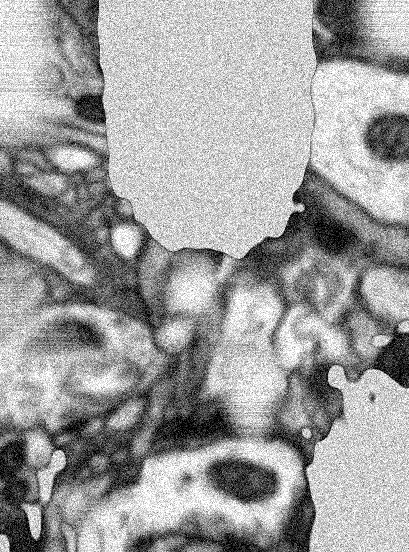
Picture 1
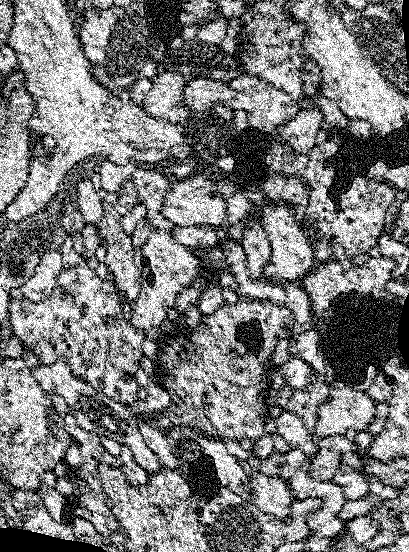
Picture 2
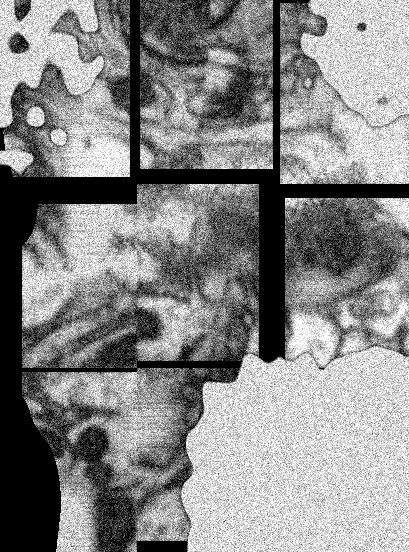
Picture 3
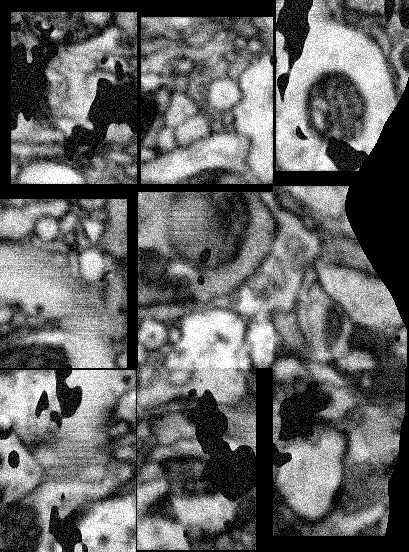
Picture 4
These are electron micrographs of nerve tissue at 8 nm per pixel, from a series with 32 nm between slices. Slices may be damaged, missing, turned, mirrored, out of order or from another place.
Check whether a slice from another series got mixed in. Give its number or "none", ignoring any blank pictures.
2

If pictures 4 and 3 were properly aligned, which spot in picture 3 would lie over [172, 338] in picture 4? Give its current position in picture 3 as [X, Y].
[253, 307]

